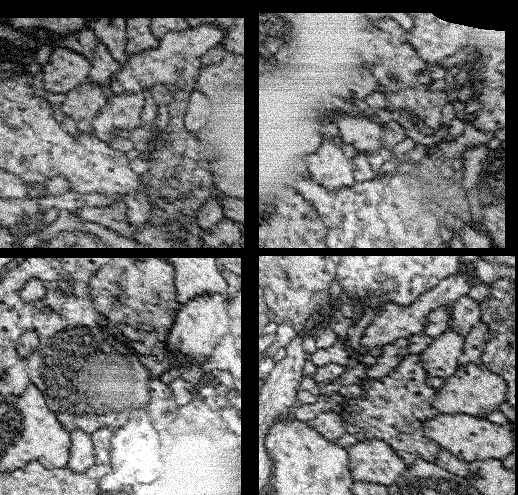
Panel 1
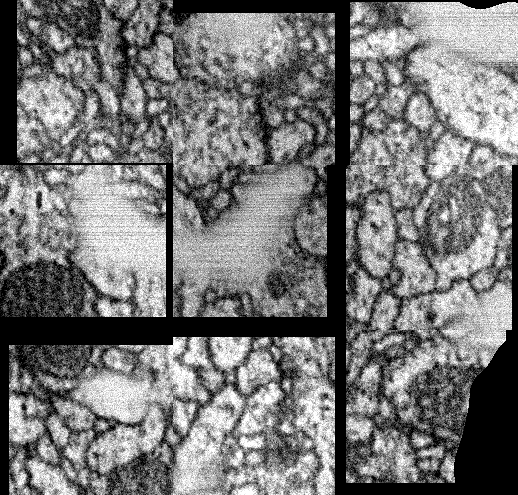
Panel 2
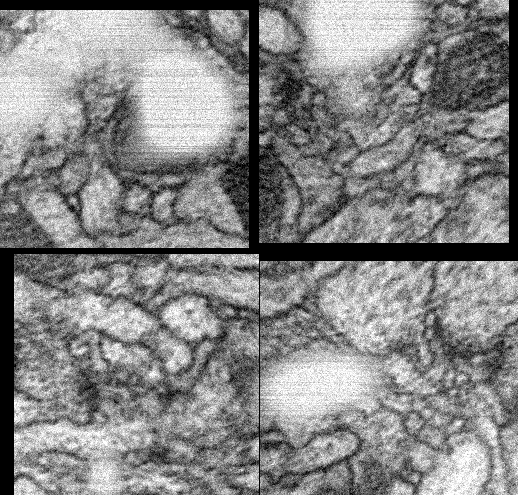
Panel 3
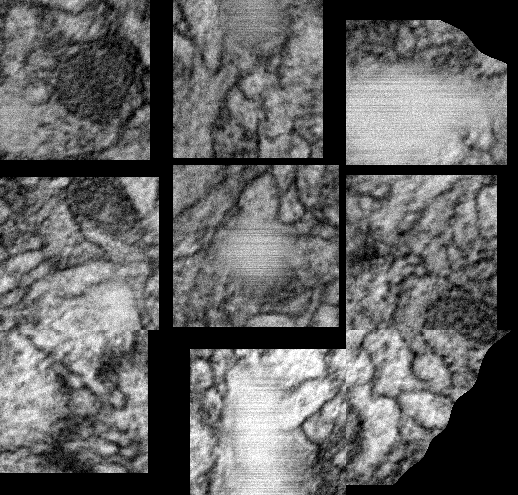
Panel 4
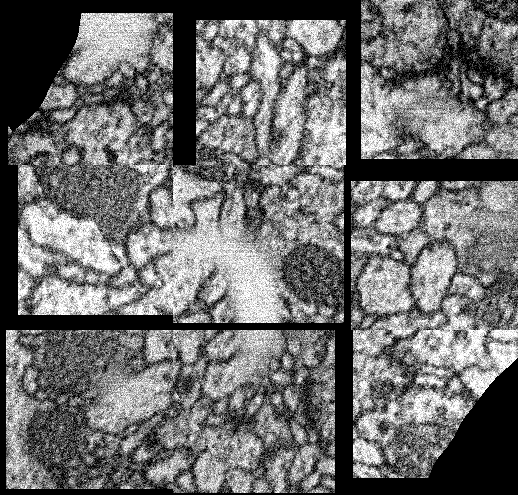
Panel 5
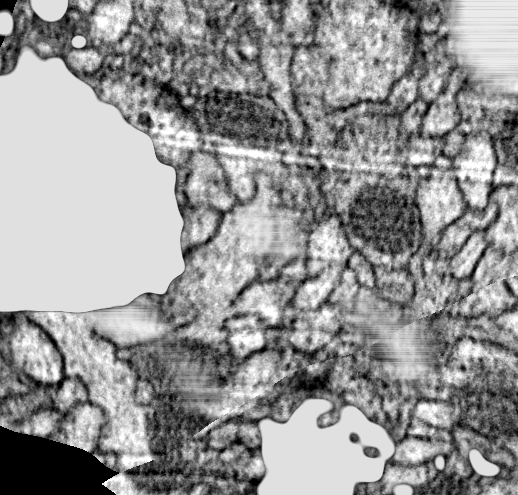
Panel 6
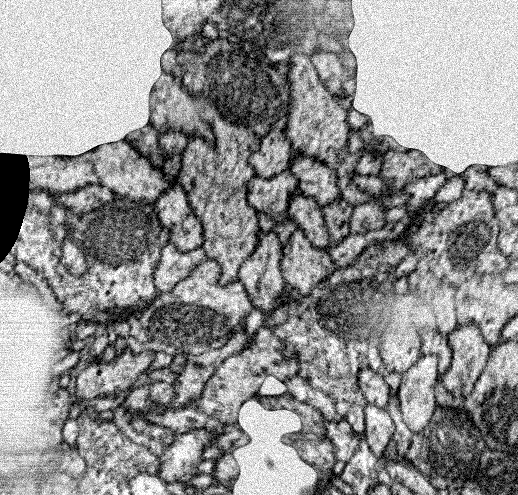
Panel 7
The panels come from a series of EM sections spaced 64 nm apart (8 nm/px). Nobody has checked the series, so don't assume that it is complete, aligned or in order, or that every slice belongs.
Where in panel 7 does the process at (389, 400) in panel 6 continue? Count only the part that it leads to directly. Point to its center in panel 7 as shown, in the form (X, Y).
(475, 180)

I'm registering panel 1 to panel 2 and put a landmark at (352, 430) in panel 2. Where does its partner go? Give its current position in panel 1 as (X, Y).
(142, 215)

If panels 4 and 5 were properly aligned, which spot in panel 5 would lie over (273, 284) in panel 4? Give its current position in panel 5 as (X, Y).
(323, 279)

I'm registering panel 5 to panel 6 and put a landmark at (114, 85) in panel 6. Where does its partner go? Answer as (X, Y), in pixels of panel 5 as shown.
(88, 120)

